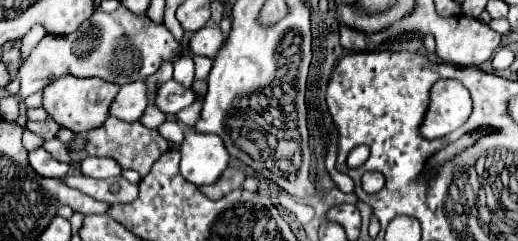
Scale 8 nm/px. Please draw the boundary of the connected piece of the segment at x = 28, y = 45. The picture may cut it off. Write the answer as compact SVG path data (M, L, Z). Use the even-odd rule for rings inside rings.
M36 25L28 35L22 37L22 43L20 43L20 63L24 61L24 57L28 57L30 49L34 49L42 41L44 35L46 35L46 31L40 25Z

